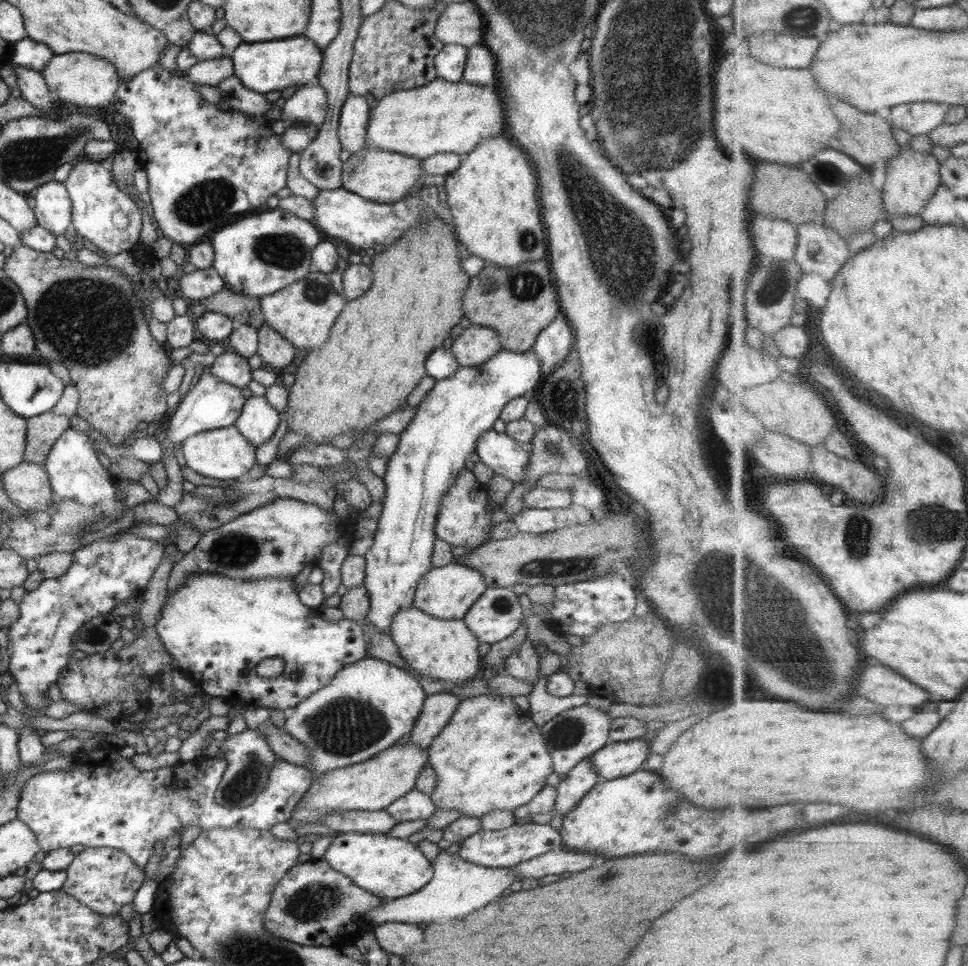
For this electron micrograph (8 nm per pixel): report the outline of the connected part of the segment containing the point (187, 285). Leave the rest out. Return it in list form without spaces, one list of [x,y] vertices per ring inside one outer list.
[[[213,266],[204,270],[197,269],[192,273],[184,273],[179,285],[180,288],[176,292],[189,302],[198,302],[225,288],[224,279]]]

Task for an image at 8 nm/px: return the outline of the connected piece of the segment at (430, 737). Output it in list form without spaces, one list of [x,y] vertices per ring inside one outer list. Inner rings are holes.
[[[438,693],[427,695],[416,725],[410,731],[409,742],[420,747],[429,747],[442,728],[448,725],[462,700],[455,694]]]

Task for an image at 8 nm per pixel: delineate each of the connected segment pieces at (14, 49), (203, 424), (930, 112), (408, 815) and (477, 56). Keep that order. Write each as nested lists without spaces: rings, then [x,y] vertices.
[[[28,37],[11,44],[6,62],[42,72],[54,55],[52,49],[48,48],[46,44]]]
[[[209,367],[199,368],[199,371],[202,372],[200,378],[195,379],[191,389],[181,398],[176,412],[170,418],[170,426],[166,431],[166,439],[161,442],[163,452],[174,453],[174,446],[176,444],[180,446],[184,439],[194,436],[198,432],[234,426],[244,406],[245,398],[238,387],[216,379],[209,372]]]
[[[938,102],[907,103],[892,108],[892,124],[913,136],[930,135],[946,123],[952,105]]]
[[[414,788],[406,792],[402,798],[397,798],[385,808],[390,816],[394,816],[398,823],[406,820],[424,820],[436,812],[436,805],[429,794]]]
[[[484,44],[468,47],[466,66],[462,81],[478,86],[497,84],[494,56]]]

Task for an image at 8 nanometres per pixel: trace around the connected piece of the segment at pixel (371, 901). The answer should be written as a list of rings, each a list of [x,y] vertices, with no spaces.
[[[326,859],[296,863],[272,891],[270,904],[264,911],[264,928],[276,938],[284,938],[302,946],[337,946],[342,939],[354,942],[358,929],[368,925],[364,920],[366,911],[382,905],[384,900],[334,870]]]

